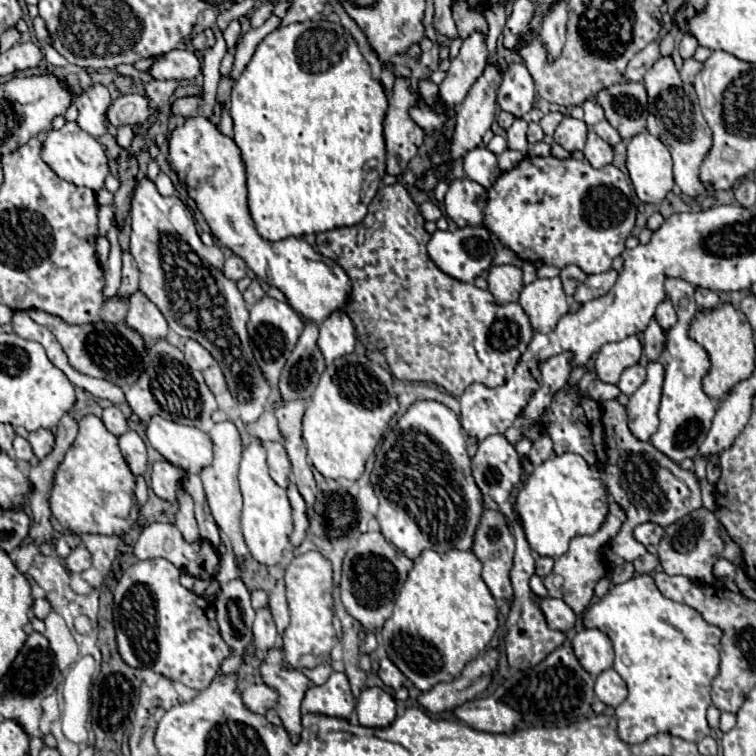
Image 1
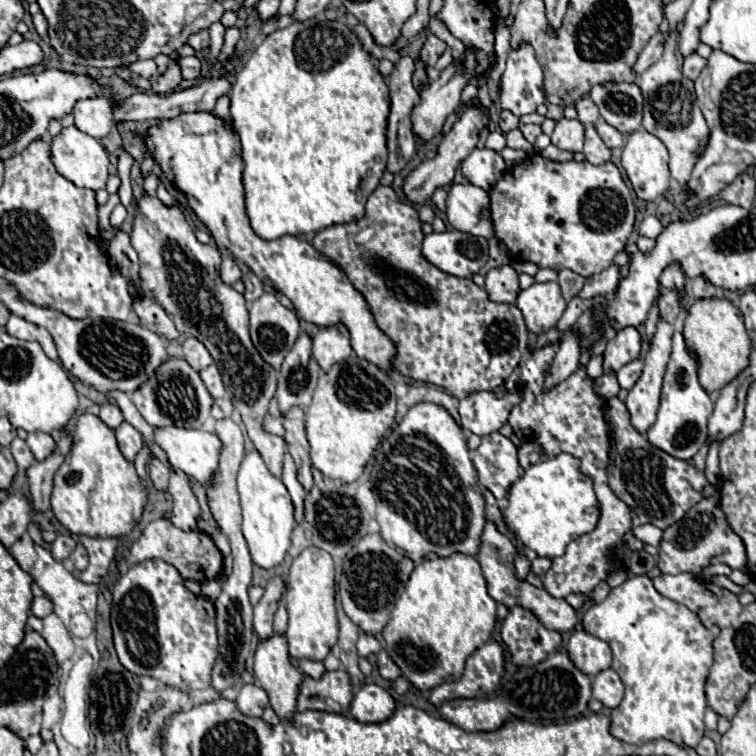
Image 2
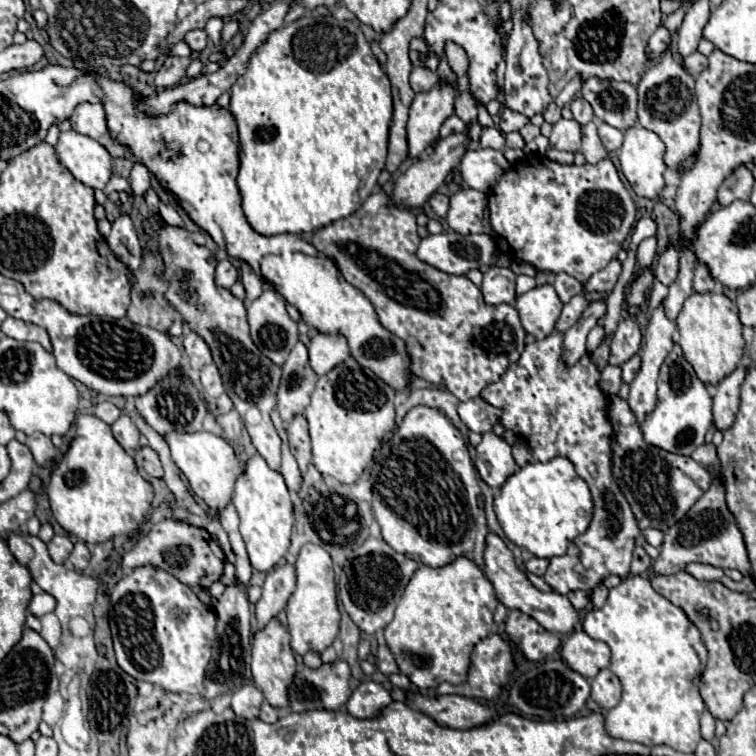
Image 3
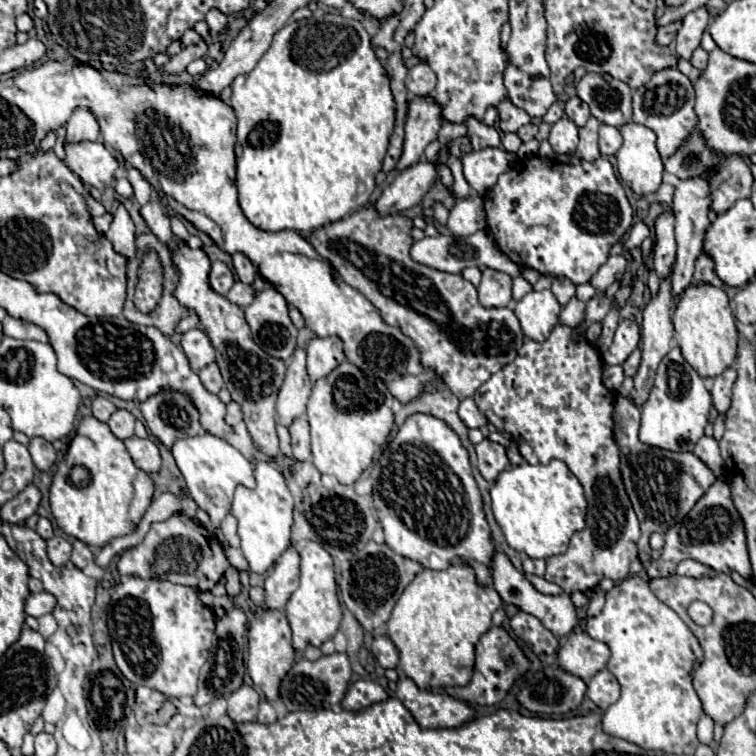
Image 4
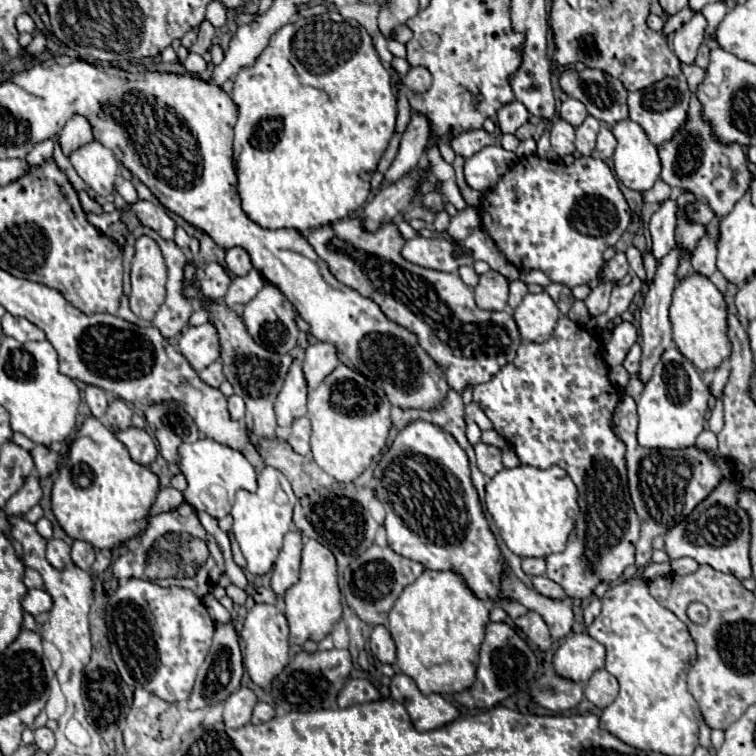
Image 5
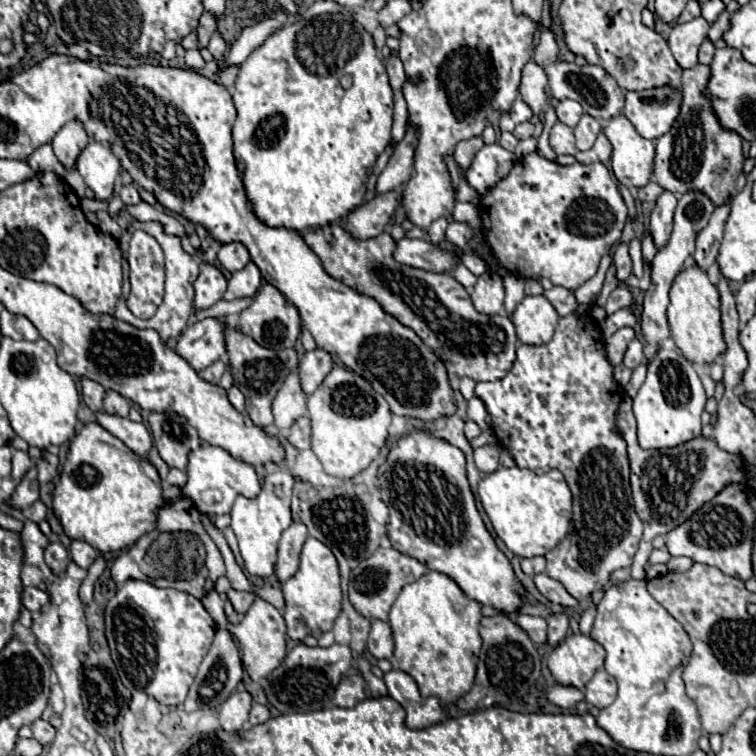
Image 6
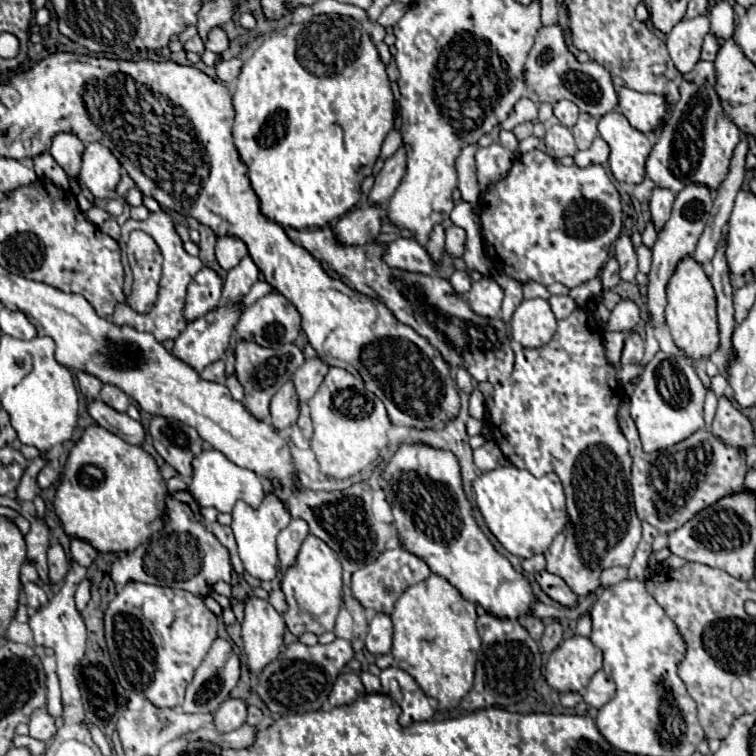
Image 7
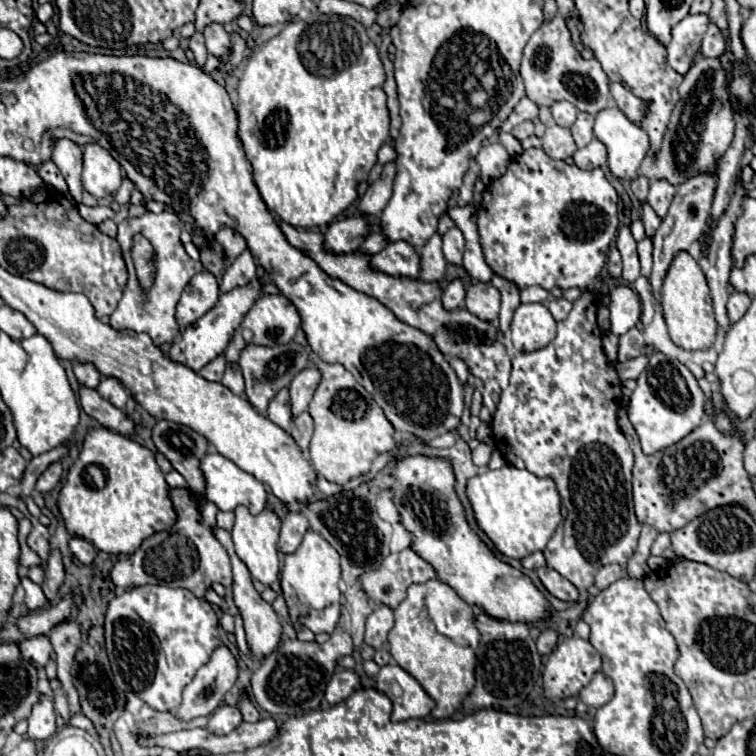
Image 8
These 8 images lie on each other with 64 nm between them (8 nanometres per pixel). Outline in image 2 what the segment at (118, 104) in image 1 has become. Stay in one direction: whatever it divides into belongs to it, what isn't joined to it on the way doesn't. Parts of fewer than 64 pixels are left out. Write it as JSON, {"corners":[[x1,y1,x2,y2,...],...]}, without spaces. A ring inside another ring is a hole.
{"corners":[[212,78,212,80,202,80,196,88,188,88,188,90,178,90,166,96,160,94,132,94,130,98,118,102,112,110,114,114,114,122,142,122,142,120,152,120,152,118,176,118,184,112,212,112,216,100,226,94,230,90,230,82,226,78]]}

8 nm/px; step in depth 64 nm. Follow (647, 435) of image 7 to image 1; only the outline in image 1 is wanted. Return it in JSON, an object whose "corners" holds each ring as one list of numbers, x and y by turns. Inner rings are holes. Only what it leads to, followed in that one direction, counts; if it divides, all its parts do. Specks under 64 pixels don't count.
{"corners":[[670,278,666,282,666,290,668,290,668,298,672,300,672,304,676,308,678,324,672,326,666,332,668,360,666,360,666,372,664,372,662,404,660,404,660,412,658,412,660,426,658,426,656,434,650,438,650,442,652,442,654,448,658,448,670,460,680,462,684,458,694,458,696,456,700,444,708,436,708,430,712,426,712,418,716,414,716,408,714,408,712,400,702,390,702,380,710,372,708,352,688,336,690,324,692,324,694,316,698,314,698,308,696,308,696,302,694,302,696,288,688,282,684,282,684,280]]}

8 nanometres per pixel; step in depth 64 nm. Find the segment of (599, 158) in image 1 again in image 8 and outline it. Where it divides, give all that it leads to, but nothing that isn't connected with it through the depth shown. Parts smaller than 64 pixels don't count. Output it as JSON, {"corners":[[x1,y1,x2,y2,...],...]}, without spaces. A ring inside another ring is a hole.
{"corners":[[578,112,578,118,570,130,578,148,588,146,590,140,594,138,594,116,588,112]]}

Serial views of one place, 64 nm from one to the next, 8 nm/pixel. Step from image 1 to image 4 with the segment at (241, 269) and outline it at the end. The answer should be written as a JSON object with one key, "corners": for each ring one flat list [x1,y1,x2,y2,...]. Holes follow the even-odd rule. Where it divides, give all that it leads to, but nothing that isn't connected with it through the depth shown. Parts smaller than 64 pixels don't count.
{"corners":[[214,262,212,270,210,270,210,286,218,294,226,294,232,288,232,284,234,284,232,270,224,262]]}

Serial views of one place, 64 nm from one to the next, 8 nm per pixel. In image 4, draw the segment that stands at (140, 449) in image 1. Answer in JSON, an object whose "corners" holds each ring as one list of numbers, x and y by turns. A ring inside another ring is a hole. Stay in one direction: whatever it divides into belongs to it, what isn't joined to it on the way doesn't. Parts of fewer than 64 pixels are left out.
{"corners":[[116,410,116,414,112,414,112,418,108,420,108,426,112,430,112,434,120,440,128,440,134,436,134,416,126,410]]}

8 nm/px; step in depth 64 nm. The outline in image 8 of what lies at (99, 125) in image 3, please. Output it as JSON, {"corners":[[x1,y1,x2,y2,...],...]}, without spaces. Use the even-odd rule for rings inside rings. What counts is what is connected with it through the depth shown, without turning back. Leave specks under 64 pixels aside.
{"corners":[[58,138,58,140,54,140,52,160,56,162,56,166,60,168,60,172,64,174,64,178,68,182,68,196,80,204,82,202,82,182,80,182,82,146,78,146,76,142,72,142,68,138]]}

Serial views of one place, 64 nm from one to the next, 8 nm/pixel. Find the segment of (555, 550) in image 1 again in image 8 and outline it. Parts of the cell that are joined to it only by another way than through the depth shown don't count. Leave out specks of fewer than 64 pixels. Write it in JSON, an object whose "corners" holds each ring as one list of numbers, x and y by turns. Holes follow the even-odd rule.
{"corners":[[504,464,498,470,484,470,468,480,466,494,472,502,478,526,508,558,526,558,536,550,544,550,562,518,562,502,552,478,538,478,528,470]]}

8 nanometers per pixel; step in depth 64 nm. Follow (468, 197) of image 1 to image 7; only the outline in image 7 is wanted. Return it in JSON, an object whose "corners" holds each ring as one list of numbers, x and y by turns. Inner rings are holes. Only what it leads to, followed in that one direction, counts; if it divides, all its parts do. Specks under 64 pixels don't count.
{"corners":[[450,226,446,230,446,250,452,256,462,256,466,250,466,232,460,226]]}

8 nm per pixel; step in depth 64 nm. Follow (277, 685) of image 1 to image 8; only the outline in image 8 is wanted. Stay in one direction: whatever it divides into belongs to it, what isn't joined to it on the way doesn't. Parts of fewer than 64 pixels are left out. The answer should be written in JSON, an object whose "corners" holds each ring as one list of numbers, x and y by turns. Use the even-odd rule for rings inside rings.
{"corners":[[210,502,210,504,202,506,202,512,200,512,200,514,202,514,202,524,204,524,208,530,212,530,212,534,216,536,216,540,228,550,228,556,230,556,230,562,232,562,232,574,234,574,234,600,236,600,236,606,238,606,238,610,240,610,240,614,242,614,242,618,244,618,246,640,248,640,248,646,250,646,252,656,254,656,258,662,262,662,266,656,270,656,270,654,278,648,278,642,280,642,280,636,282,636,280,618,278,618,278,614,274,612,274,608,272,608,268,602,264,602,264,600,260,598,260,594,254,590,252,578,250,578,250,574,248,574,248,568,244,566,244,562,240,562,240,558,238,558,236,552,234,552,232,534,230,534,228,530,216,526,216,514,218,514,216,506,212,506,212,502]]}

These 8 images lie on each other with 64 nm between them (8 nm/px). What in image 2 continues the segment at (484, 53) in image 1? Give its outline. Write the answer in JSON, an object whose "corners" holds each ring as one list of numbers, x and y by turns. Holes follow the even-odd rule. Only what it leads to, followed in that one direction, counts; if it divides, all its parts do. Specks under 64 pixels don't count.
{"corners":[[466,46,462,58,452,62,446,70,442,70,440,78,434,80,432,86,426,92,420,94,420,104,412,112,412,130,418,136,418,146,432,140,442,130,442,124,444,124,446,116,456,112,456,108,460,104,460,98,462,98,462,90,466,88,466,84,470,84,470,82,476,84,478,82,476,68,478,68,478,52,472,46]]}

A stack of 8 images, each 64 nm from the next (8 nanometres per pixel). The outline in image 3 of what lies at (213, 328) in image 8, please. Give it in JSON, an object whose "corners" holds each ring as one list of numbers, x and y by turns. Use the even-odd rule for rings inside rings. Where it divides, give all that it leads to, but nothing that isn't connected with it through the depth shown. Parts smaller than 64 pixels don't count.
{"corners":[[190,332,184,336,184,350,186,350,186,354,190,358,190,366,194,370,202,370,206,364,212,364,212,354,198,334]]}

